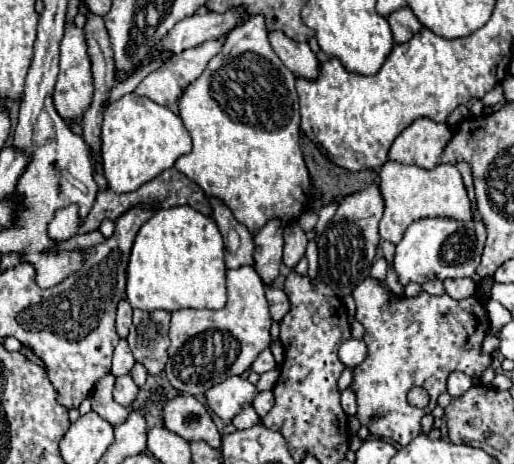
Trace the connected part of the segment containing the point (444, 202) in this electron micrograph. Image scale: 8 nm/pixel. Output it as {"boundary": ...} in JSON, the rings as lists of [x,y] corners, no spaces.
{"boundary":[[[385,162],[379,170],[379,188],[385,200],[385,214],[379,222],[381,240],[397,244],[403,236],[403,230],[415,220],[423,216],[445,216],[445,218],[471,218],[471,206],[467,198],[465,184],[455,164],[437,164],[433,170],[425,170],[419,166],[405,166],[399,162]]]}

